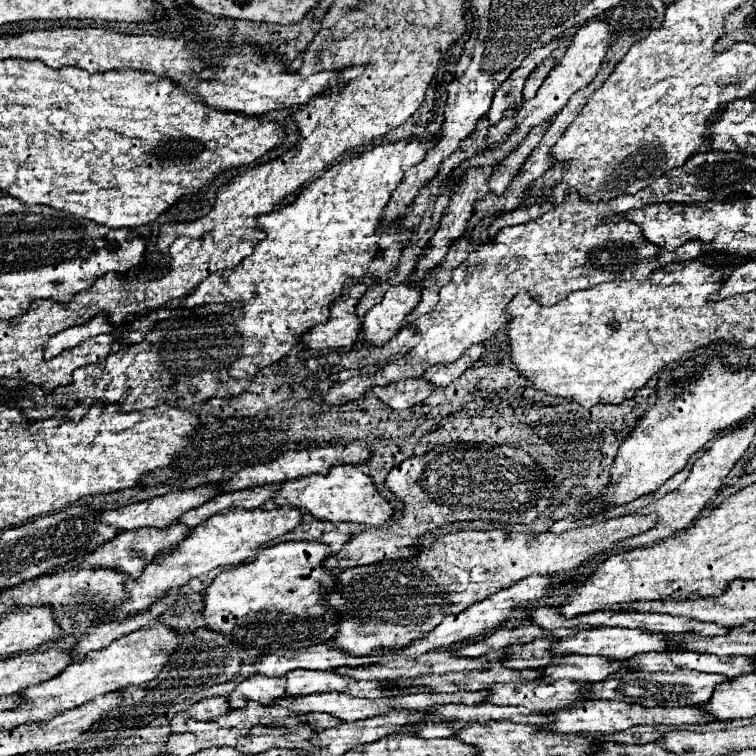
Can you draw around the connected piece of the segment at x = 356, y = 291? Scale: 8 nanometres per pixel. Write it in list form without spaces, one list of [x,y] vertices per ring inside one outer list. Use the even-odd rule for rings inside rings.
[[[353,285],[343,291],[341,297],[331,305],[331,317],[327,323],[315,325],[309,333],[301,335],[301,345],[307,349],[345,349],[353,347],[361,333],[361,319],[355,315],[355,305],[367,285]]]

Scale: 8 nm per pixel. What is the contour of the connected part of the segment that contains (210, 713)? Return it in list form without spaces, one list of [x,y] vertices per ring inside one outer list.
[[[211,697],[211,699],[203,699],[199,703],[195,703],[193,707],[189,707],[187,713],[181,713],[175,717],[173,721],[173,731],[177,733],[179,729],[183,729],[185,719],[195,719],[195,721],[215,721],[219,715],[227,715],[231,711],[229,701],[225,697]]]

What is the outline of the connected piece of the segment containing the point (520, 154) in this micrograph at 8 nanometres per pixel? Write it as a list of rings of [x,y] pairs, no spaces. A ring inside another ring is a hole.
[[[545,121],[545,125],[537,125],[537,129],[533,129],[533,133],[529,133],[529,137],[525,137],[525,141],[521,141],[521,145],[517,145],[517,149],[513,149],[513,153],[509,153],[509,157],[505,157],[505,161],[495,169],[495,173],[489,179],[489,187],[493,193],[497,193],[497,195],[505,193],[505,189],[513,181],[513,177],[519,173],[525,159],[539,145],[539,141],[541,141],[543,133],[549,129],[549,125],[551,125],[551,121]]]

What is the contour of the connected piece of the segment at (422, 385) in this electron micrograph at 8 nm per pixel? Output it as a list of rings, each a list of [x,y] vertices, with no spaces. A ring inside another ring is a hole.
[[[405,379],[405,381],[397,381],[393,385],[387,385],[387,387],[373,389],[373,393],[379,401],[387,403],[391,409],[397,409],[397,411],[417,405],[419,401],[427,399],[431,395],[431,391],[433,391],[433,385],[429,385],[423,379]]]

